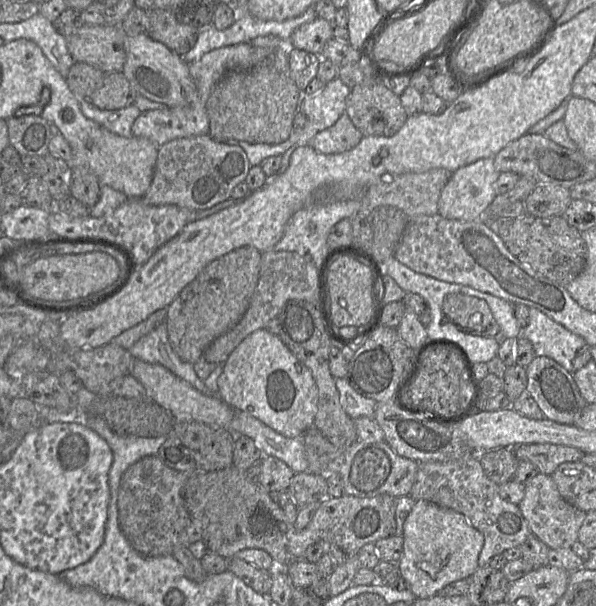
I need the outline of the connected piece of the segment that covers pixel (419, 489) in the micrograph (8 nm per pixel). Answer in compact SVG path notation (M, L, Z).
M479 454L465 455L447 462L417 463L418 470L409 496L415 501L427 500L462 514L482 533L484 544L478 558L479 568L487 566L493 556L507 549L520 548L532 534L518 505L502 499L499 485L486 476Z

